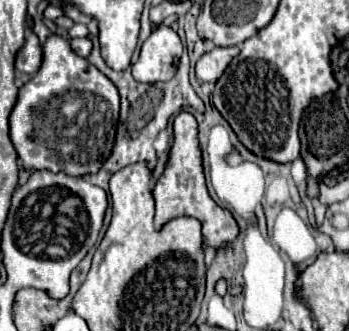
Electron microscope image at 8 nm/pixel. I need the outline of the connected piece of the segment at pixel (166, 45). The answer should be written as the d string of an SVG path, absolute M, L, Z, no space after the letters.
M159 26L143 42L139 60L131 66L133 78L143 84L167 82L175 76L181 58L181 40L173 28Z

